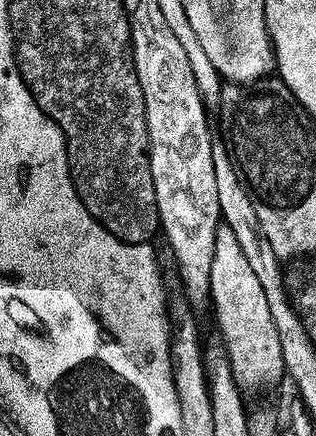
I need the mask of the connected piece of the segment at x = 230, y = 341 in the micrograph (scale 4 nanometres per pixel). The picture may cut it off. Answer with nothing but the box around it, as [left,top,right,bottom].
[210,223,285,391]

